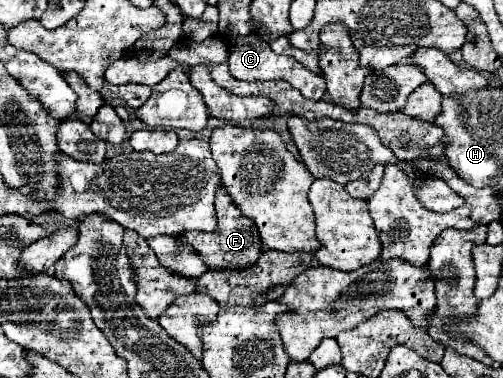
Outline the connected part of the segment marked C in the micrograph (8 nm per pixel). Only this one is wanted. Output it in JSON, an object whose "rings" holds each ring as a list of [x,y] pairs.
{"rings":[[[246,35],[242,39],[234,39],[230,43],[230,59],[228,59],[228,69],[234,75],[234,79],[240,81],[286,81],[294,89],[298,89],[306,99],[312,101],[322,101],[326,93],[326,81],[322,79],[320,73],[312,73],[306,69],[302,63],[298,63],[294,57],[286,55],[276,55],[266,41],[262,41],[258,35]]]}

